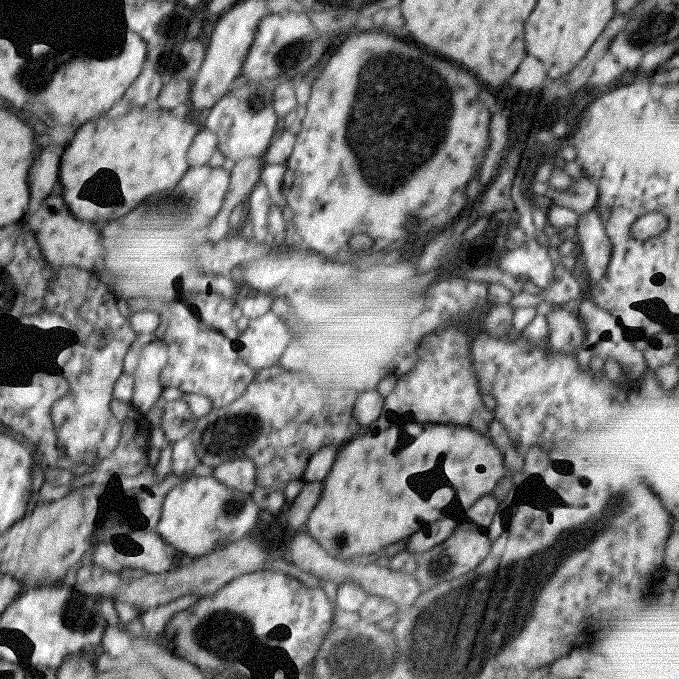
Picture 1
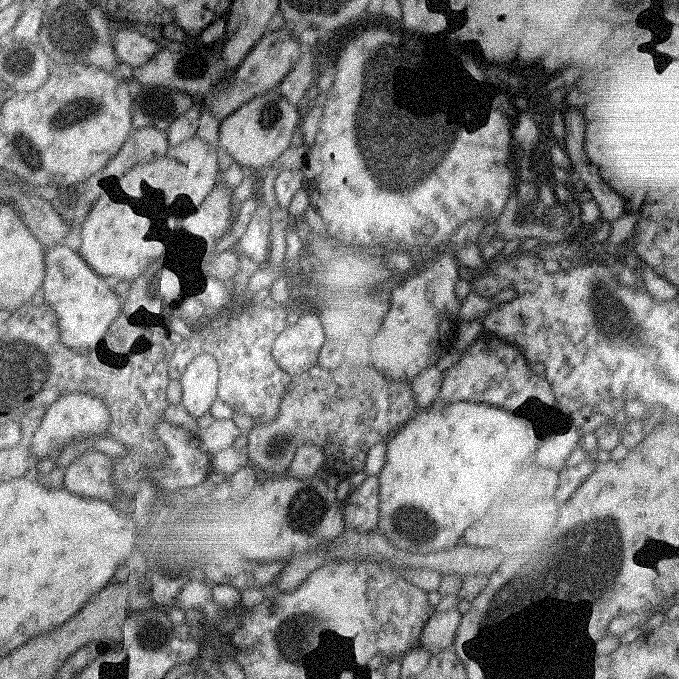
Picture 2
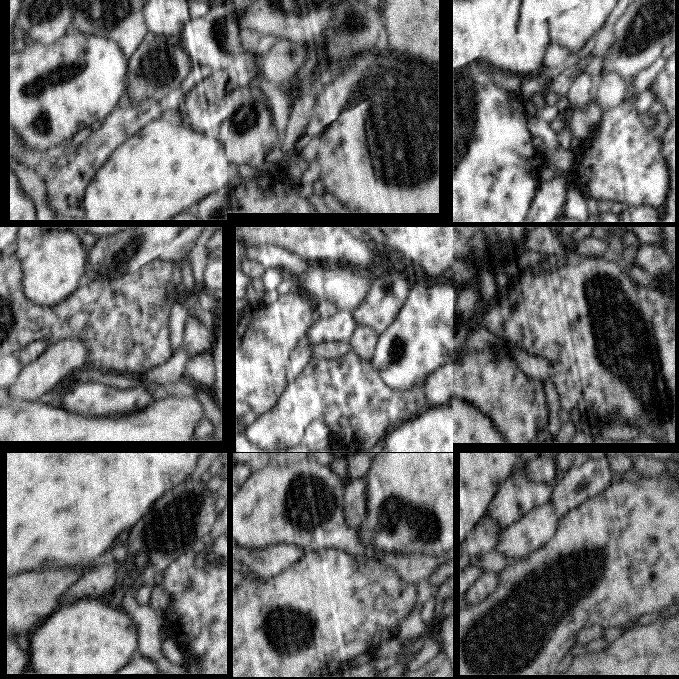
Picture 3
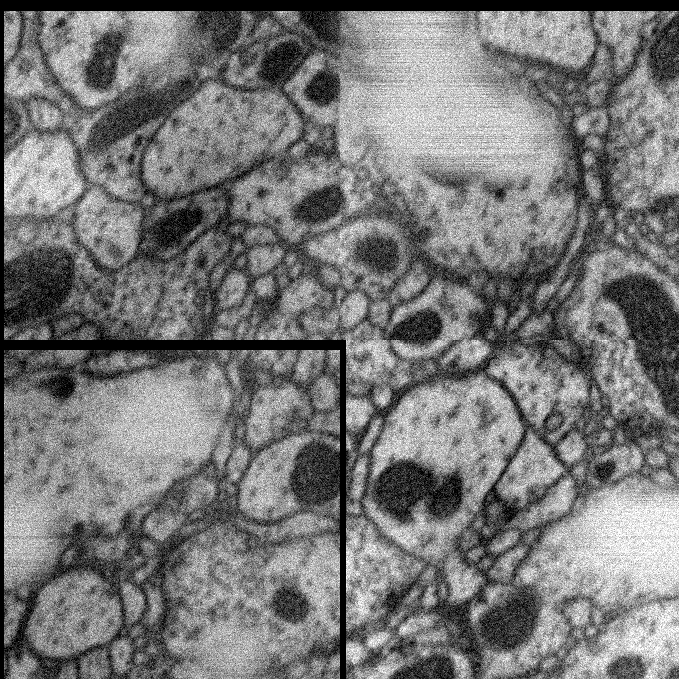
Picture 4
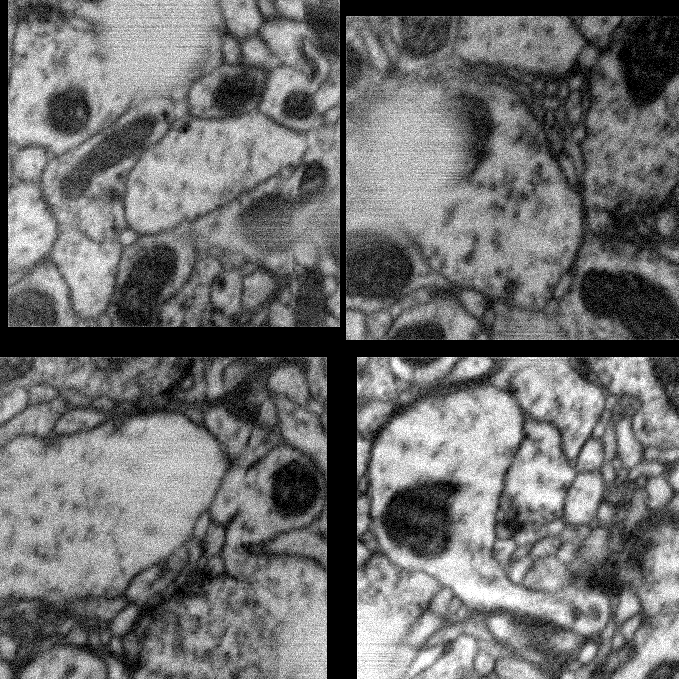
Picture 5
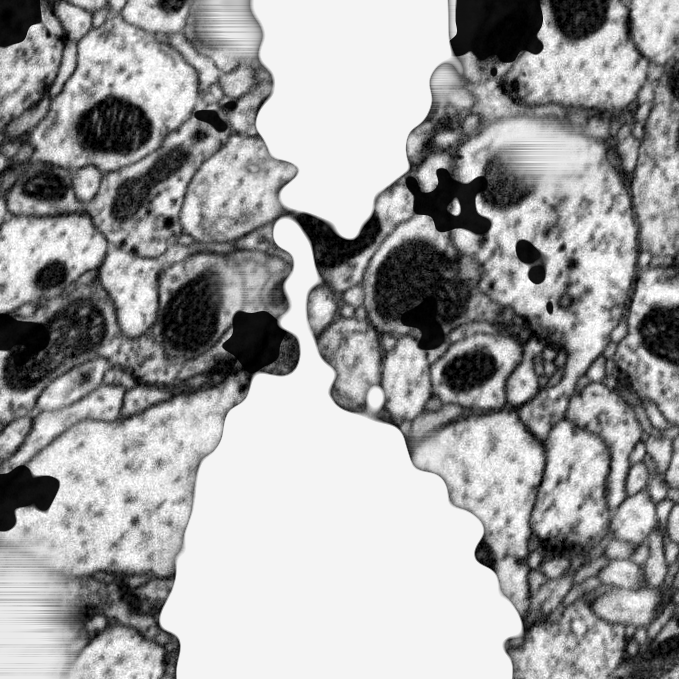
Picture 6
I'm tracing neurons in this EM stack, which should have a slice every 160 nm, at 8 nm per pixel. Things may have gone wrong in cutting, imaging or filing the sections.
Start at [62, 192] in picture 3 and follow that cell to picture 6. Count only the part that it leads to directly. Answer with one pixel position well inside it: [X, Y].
[139, 208]

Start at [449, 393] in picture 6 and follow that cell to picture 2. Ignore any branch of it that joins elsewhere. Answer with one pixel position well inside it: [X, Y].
[422, 318]

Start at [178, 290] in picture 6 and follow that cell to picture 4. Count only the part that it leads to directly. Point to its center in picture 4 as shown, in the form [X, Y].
[174, 224]

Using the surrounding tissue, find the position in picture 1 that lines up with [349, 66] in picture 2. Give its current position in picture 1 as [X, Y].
[346, 74]

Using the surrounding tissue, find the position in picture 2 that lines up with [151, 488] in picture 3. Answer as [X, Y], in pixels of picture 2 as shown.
[156, 512]

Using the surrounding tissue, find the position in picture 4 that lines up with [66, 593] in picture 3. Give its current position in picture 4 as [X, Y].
[71, 556]

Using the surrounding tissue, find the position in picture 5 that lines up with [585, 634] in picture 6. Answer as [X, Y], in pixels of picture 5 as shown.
[551, 607]

